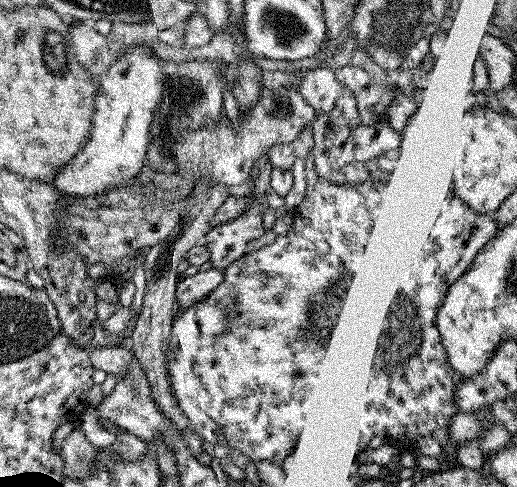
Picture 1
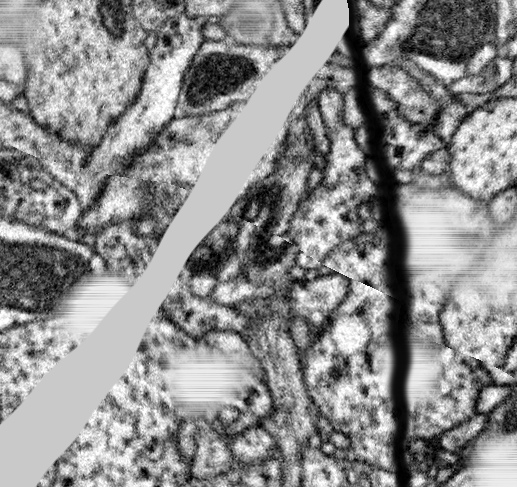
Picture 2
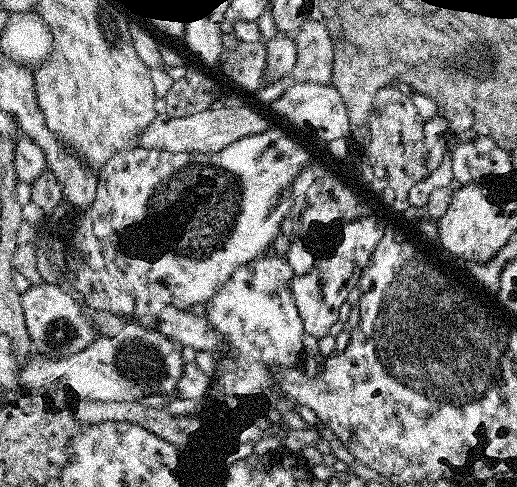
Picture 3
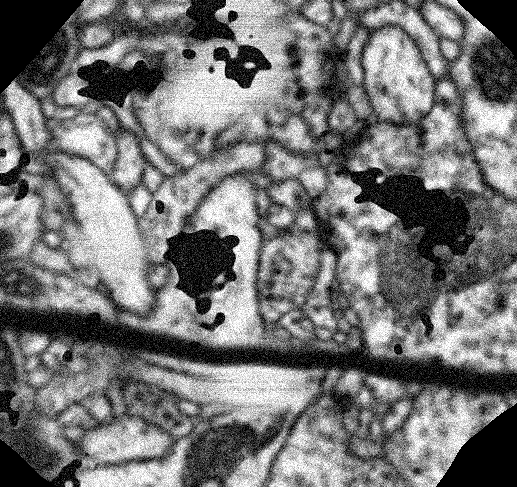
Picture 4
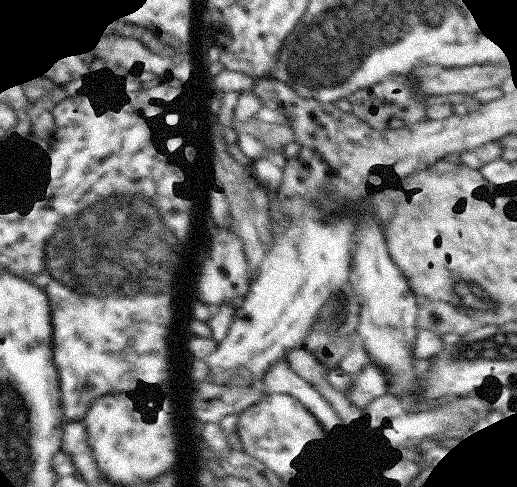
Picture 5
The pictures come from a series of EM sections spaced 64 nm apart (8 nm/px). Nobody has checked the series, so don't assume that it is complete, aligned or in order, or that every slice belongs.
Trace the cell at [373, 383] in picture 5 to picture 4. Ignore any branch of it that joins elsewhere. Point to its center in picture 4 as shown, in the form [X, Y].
[128, 174]

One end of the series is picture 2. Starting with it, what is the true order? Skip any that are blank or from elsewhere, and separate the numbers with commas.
2, 1, 5, 4, 3

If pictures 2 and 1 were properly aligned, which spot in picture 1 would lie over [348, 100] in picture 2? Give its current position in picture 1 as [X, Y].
[263, 106]

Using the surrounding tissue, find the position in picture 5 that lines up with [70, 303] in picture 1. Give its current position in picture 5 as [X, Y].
[300, 105]

